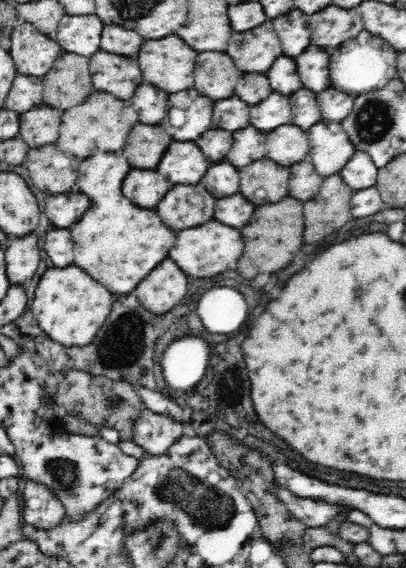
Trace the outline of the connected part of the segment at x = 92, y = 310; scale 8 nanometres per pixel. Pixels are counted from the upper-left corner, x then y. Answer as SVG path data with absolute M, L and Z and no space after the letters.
M71 265L65 269L47 269L37 283L31 312L40 329L52 341L65 346L89 345L105 323L113 305L113 295L89 277L83 269Z

